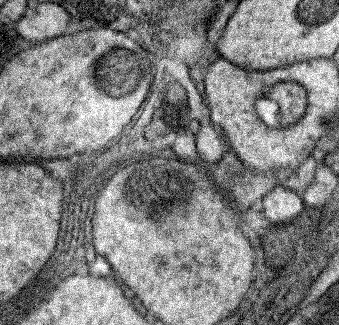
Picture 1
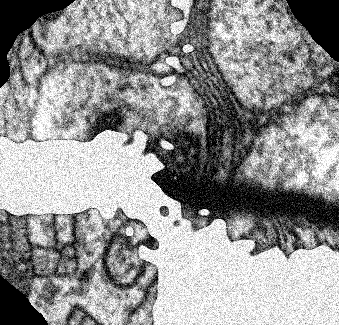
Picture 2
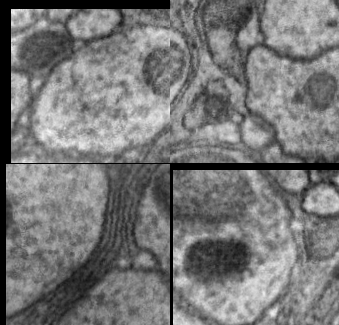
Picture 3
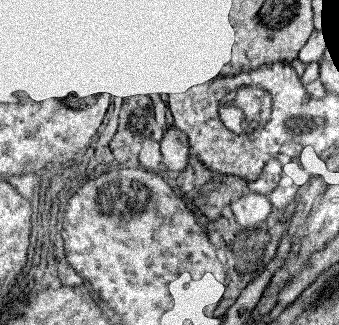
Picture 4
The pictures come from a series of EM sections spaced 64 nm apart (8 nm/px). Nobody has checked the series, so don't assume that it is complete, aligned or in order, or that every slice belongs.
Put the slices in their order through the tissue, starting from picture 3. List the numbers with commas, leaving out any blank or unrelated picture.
3, 2, 1, 4

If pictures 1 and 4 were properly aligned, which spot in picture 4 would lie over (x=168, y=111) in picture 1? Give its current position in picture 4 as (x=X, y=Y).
(x=134, y=122)

